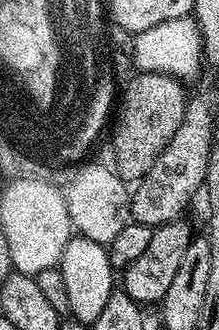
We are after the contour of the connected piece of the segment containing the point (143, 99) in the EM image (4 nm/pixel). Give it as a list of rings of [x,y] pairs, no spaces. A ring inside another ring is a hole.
[[[139,72],[130,79],[132,85],[124,97],[123,109],[114,116],[109,134],[111,132],[115,171],[124,181],[139,182],[151,169],[169,138],[173,138],[173,134],[177,134],[177,130],[182,126],[189,96],[188,93],[183,93],[184,85],[180,81],[164,72]]]

